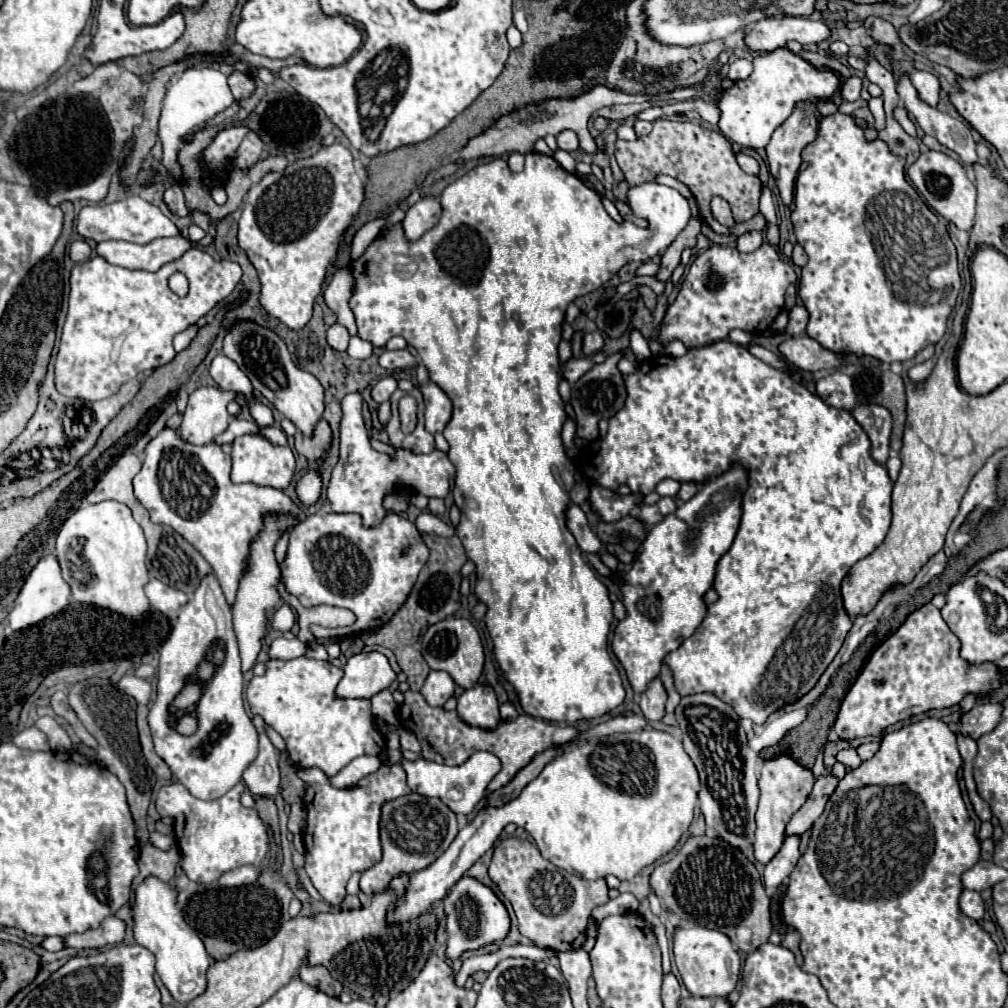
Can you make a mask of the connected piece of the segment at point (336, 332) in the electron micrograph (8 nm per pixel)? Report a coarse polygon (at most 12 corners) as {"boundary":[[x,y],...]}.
{"boundary":[[344,325],[328,327],[328,343],[336,351],[346,351],[350,333]]}

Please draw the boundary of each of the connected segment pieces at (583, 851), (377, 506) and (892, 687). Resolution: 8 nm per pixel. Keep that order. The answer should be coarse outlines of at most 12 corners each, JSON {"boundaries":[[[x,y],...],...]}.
{"boundaries":[[[666,731],[568,749],[410,877],[416,919],[524,827],[588,881],[676,847],[700,781]],[[360,393],[342,399],[340,459],[326,489],[364,527],[408,487],[444,499],[454,465],[442,451],[374,451]],[[932,603],[908,615],[846,693],[840,739],[1002,685]]]}

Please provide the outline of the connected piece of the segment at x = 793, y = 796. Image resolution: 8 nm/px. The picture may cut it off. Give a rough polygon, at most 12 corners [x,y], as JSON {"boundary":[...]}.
{"boundary":[[790,749],[760,767],[754,855],[768,863],[808,801],[812,769]]}

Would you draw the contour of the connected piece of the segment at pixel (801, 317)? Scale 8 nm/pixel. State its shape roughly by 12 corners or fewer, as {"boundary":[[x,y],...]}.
{"boundary":[[802,303],[790,311],[786,333],[804,335],[808,309]]}

